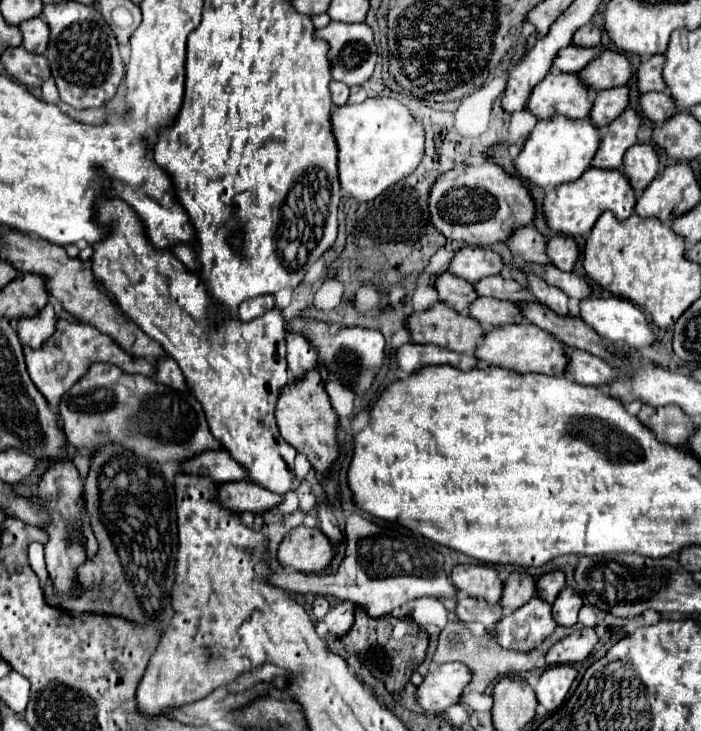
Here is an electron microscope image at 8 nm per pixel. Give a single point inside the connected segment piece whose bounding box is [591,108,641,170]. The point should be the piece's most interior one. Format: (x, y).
(619, 136)

